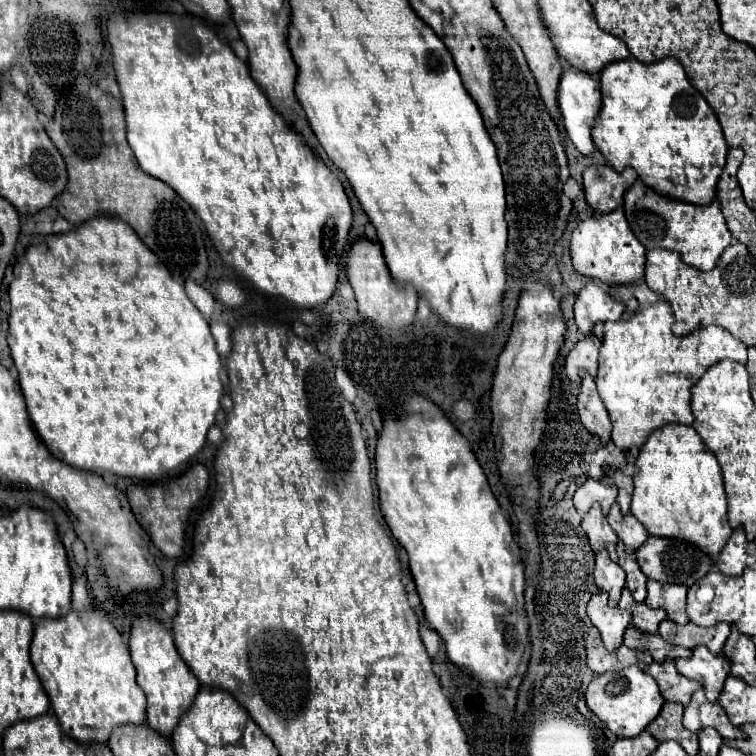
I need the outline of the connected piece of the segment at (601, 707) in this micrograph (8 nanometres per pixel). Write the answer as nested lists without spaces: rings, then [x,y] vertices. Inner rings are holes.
[[[628,666],[620,672],[606,672],[596,676],[586,690],[586,704],[588,708],[606,724],[606,728],[616,734],[618,738],[634,738],[638,736],[662,710],[664,698],[654,682],[646,672],[638,666]]]

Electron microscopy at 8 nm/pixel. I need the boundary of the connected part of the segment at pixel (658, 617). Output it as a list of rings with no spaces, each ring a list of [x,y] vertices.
[[[644,602],[634,606],[632,624],[634,624],[638,630],[644,630],[644,632],[648,632],[648,634],[656,634],[656,632],[658,632],[658,624],[660,624],[662,620],[666,620],[664,610],[654,610],[654,608],[646,606]]]

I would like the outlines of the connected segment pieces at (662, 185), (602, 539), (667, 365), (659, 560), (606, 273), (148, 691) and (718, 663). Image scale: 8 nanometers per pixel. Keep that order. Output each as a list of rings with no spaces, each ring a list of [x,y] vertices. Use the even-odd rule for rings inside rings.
[[[668,56],[644,64],[636,58],[612,62],[600,70],[602,106],[592,128],[592,140],[616,170],[632,166],[660,194],[708,204],[726,164],[728,144],[706,98],[688,82],[682,64]]]
[[[592,506],[592,510],[586,512],[584,520],[582,520],[582,530],[586,532],[590,546],[594,552],[600,552],[602,548],[606,548],[610,552],[610,558],[616,562],[616,544],[618,544],[618,536],[616,532],[610,528],[606,516],[602,514],[600,506]]]
[[[662,298],[652,306],[632,314],[630,320],[604,324],[604,340],[600,348],[600,368],[596,384],[598,384],[598,394],[612,420],[612,442],[620,450],[628,450],[630,446],[642,446],[648,434],[664,424],[670,422],[692,424],[694,416],[690,410],[690,388],[716,360],[730,358],[740,364],[746,364],[746,344],[734,338],[726,328],[706,326],[686,336],[674,336],[670,330],[672,324],[674,324],[674,314],[670,310],[670,304]]]
[[[650,536],[648,542],[644,542],[644,546],[640,546],[640,550],[636,550],[636,560],[650,580],[656,580],[662,584],[664,582],[682,584],[688,588],[694,582],[698,582],[700,578],[704,578],[714,568],[714,558],[708,556],[698,546],[676,540],[676,538],[658,538],[658,536]]]
[[[622,208],[612,210],[608,214],[592,214],[586,220],[582,220],[576,226],[576,230],[572,232],[570,256],[572,256],[574,270],[578,274],[598,278],[608,286],[612,286],[612,284],[632,284],[632,282],[644,280],[646,248],[632,234]]]
[[[138,618],[134,622],[130,634],[130,656],[138,670],[138,686],[144,690],[148,700],[146,724],[152,726],[152,730],[156,730],[158,734],[170,736],[174,732],[174,726],[192,706],[192,700],[196,698],[200,684],[194,678],[194,674],[190,674],[180,654],[176,652],[170,632],[164,628],[164,624],[152,618],[142,618],[142,620]]]
[[[698,646],[692,658],[678,658],[676,668],[682,676],[702,684],[710,702],[718,700],[730,674],[730,662],[722,654],[712,654],[706,646]]]

